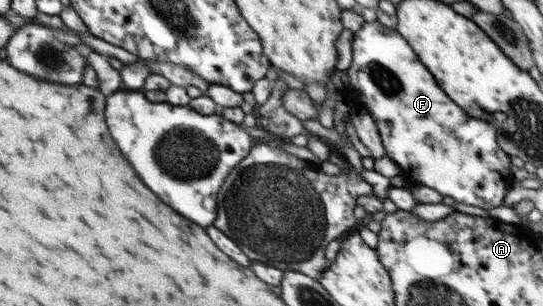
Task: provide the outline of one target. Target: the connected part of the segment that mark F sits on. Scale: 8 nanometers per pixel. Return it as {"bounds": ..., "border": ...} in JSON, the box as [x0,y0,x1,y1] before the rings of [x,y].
{"bounds":[346,20,513,213],"border":[[[377,20],[364,21],[361,26],[362,29],[353,39],[351,66],[346,69],[349,77],[348,90],[355,103],[367,109],[375,119],[386,155],[402,168],[405,175],[402,186],[411,188],[416,183],[426,185],[443,196],[453,197],[456,202],[473,205],[481,213],[502,205],[513,179],[509,173],[508,152],[499,144],[499,129],[505,121],[505,114],[497,112],[493,114],[493,120],[471,117],[464,108],[441,91],[433,75],[425,69],[423,63],[419,63],[409,42],[399,32],[385,27]]]}

